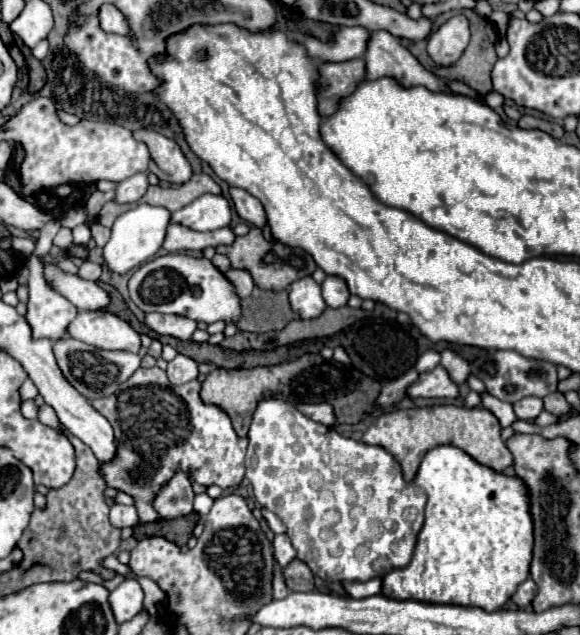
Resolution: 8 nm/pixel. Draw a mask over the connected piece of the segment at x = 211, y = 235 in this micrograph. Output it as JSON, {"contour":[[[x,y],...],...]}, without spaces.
{"contour":[[[171,224],[167,228],[163,248],[167,252],[185,252],[185,250],[197,252],[197,250],[205,250],[209,246],[217,248],[221,244],[231,244],[233,240],[235,240],[235,234],[231,232],[231,228],[219,228],[213,232],[195,232],[185,226]]]}

